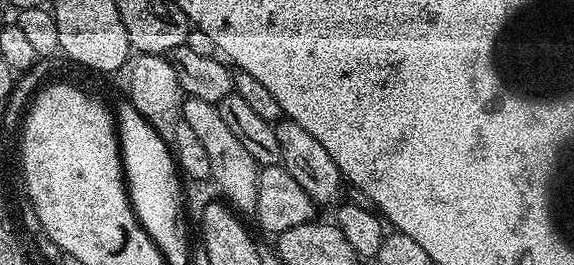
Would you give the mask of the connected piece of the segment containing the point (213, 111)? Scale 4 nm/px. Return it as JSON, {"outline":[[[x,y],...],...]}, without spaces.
{"outline":[[[190,96],[185,99],[182,118],[186,122],[186,126],[192,127],[194,135],[202,141],[202,146],[210,158],[211,180],[216,183],[219,195],[237,213],[255,213],[260,168],[256,159],[247,152],[246,146],[242,146],[242,142],[238,142],[238,137],[227,128],[219,107],[210,102],[202,102],[202,98]]]}

